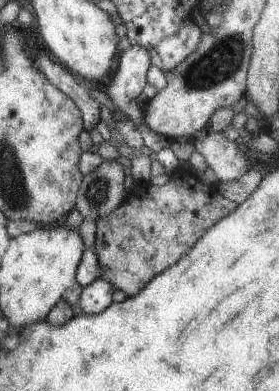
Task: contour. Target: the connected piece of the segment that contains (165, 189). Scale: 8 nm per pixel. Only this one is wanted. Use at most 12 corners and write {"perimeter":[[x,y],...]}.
{"perimeter":[[200,176],[128,193],[95,223],[127,296],[178,263],[238,203]]}

